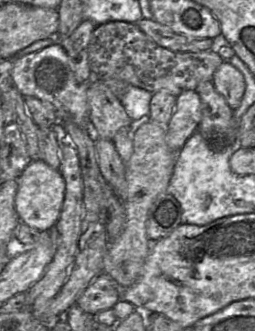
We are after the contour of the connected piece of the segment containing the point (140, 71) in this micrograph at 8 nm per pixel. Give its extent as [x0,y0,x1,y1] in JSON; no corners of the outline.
[88,21,224,97]

